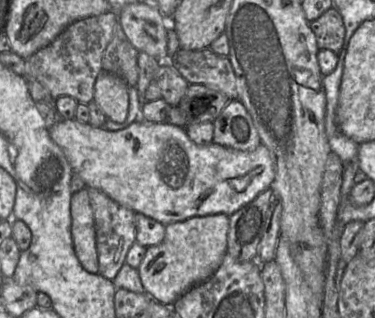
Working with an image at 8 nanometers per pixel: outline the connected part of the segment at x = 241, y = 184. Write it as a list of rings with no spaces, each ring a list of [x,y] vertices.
[[[61,118],[49,128],[49,135],[62,149],[73,173],[85,182],[86,188],[98,189],[120,205],[163,225],[215,214],[231,216],[269,189],[275,178],[273,159],[263,144],[252,151],[213,142],[199,146],[188,137],[185,128],[167,122],[150,123],[138,119],[125,129],[108,131],[76,119]]]

